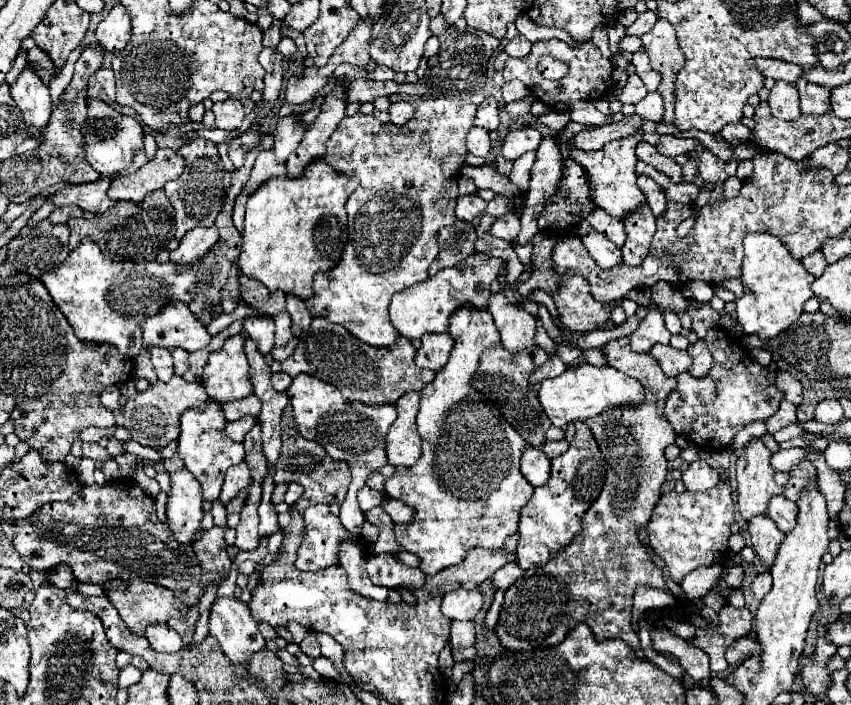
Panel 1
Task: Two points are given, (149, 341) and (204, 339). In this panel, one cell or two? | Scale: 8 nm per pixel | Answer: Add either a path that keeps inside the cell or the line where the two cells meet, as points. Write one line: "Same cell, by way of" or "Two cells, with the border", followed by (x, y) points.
Same cell, by way of (156, 326), (188, 323)

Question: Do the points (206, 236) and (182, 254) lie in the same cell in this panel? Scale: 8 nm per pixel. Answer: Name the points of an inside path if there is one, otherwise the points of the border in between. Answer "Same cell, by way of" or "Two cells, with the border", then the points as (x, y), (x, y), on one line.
Same cell, by way of (197, 249)

